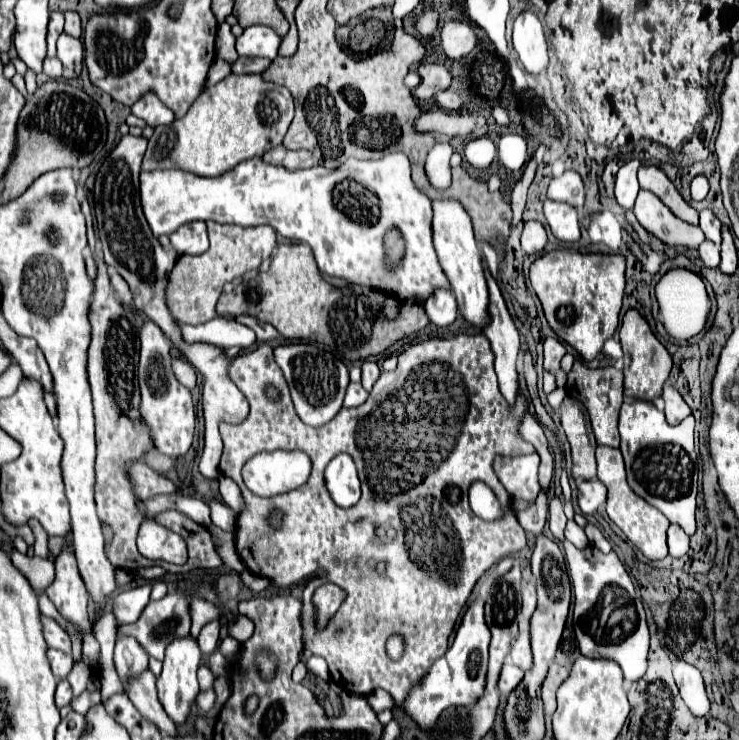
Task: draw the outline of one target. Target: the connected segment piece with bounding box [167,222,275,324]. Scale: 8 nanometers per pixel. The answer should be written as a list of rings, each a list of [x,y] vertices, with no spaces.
[[[207,222],[211,246],[201,256],[181,256],[169,276],[169,308],[179,322],[203,324],[217,316],[215,304],[223,292],[225,282],[243,276],[245,272],[257,270],[259,264],[271,256],[275,248],[275,230],[271,226],[241,228],[231,224]]]

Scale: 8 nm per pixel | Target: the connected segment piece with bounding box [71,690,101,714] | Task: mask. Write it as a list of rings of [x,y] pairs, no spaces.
[[[85,690],[79,698],[73,698],[71,706],[73,706],[73,710],[75,710],[75,712],[85,714],[91,706],[95,706],[95,704],[99,704],[99,702],[101,702],[101,694],[89,694],[89,692]]]

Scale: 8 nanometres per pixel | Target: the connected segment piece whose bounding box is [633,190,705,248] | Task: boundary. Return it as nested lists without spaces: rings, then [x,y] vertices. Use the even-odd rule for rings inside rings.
[[[639,190],[633,210],[639,224],[669,246],[699,248],[699,244],[705,240],[705,234],[699,226],[691,226],[679,218],[673,218],[673,214],[669,214],[669,208],[647,190]]]

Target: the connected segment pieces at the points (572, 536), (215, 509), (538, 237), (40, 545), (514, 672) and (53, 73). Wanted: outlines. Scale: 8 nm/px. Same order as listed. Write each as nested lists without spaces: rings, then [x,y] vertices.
[[[569,520],[569,522],[567,522],[565,538],[567,538],[569,542],[573,542],[573,546],[577,546],[579,550],[585,550],[585,548],[589,546],[589,540],[587,540],[587,536],[585,536],[585,530],[583,530],[583,528],[579,528],[573,520]]]
[[[211,502],[211,520],[215,526],[219,526],[221,530],[234,532],[236,527],[236,514],[225,506],[223,502]]]
[[[535,220],[525,222],[523,234],[521,234],[521,248],[527,254],[541,254],[545,244],[547,244],[547,232],[545,232],[543,224],[535,222]]]
[[[33,518],[33,520],[29,520],[29,526],[31,526],[33,534],[35,534],[35,544],[33,544],[35,554],[37,554],[37,556],[41,556],[41,558],[47,558],[47,534],[45,534],[43,526],[41,526],[35,518]]]
[[[503,664],[503,670],[501,670],[501,676],[499,676],[499,682],[497,682],[497,688],[501,694],[509,694],[513,690],[513,686],[517,686],[523,678],[523,670],[517,668],[515,664]]]
[[[45,58],[45,62],[43,62],[43,72],[45,72],[51,80],[59,80],[59,78],[61,78],[61,70],[63,70],[63,66],[61,66],[61,62],[59,62],[57,58]]]

